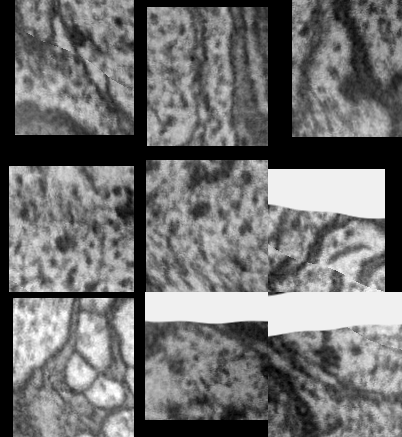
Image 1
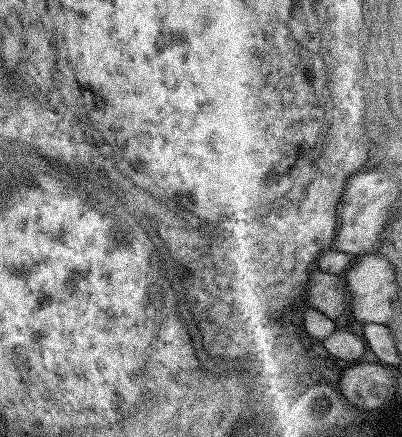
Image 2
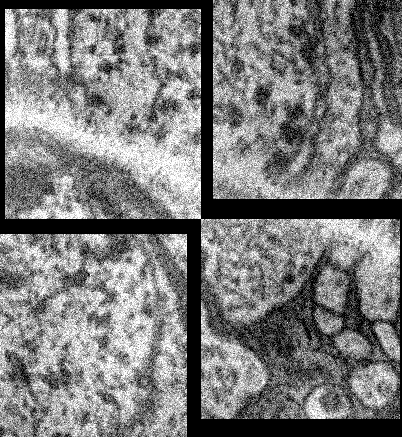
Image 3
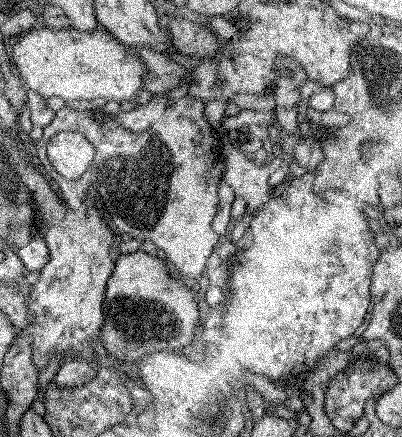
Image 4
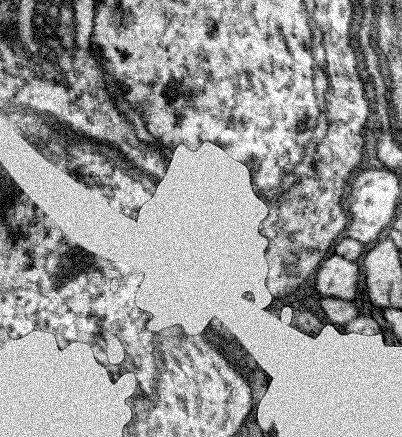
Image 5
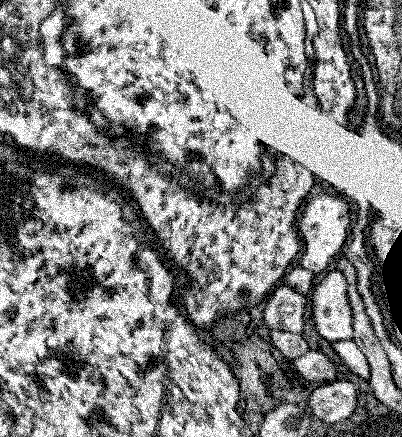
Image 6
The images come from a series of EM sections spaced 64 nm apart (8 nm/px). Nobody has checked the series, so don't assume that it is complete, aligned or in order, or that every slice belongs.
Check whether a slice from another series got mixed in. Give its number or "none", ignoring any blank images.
4

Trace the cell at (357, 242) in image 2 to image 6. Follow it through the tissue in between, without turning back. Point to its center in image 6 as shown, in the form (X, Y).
(324, 223)

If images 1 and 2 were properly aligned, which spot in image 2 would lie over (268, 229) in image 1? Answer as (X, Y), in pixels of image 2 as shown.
(298, 179)

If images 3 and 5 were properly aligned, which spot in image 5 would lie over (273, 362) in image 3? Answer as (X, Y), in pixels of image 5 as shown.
(250, 391)

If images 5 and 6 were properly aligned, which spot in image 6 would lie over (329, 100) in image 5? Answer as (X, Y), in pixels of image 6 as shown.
(325, 79)

